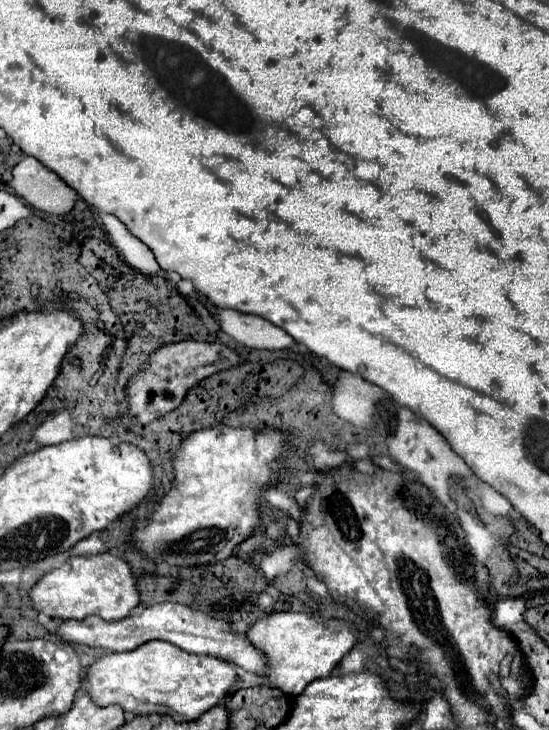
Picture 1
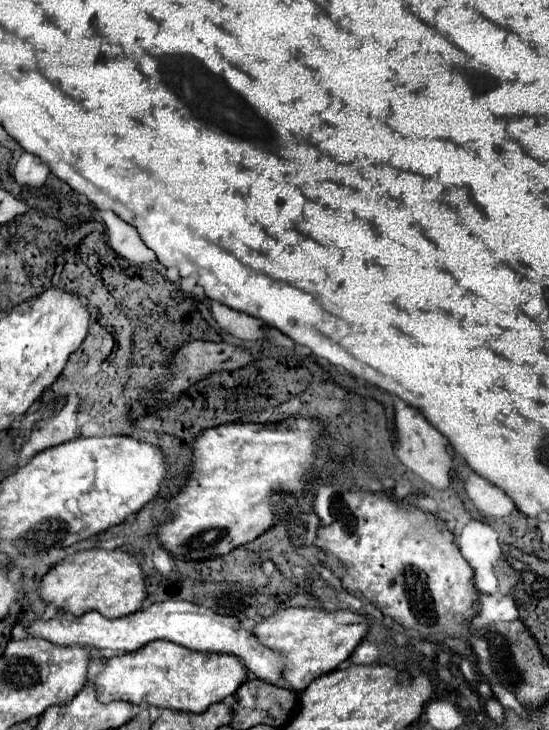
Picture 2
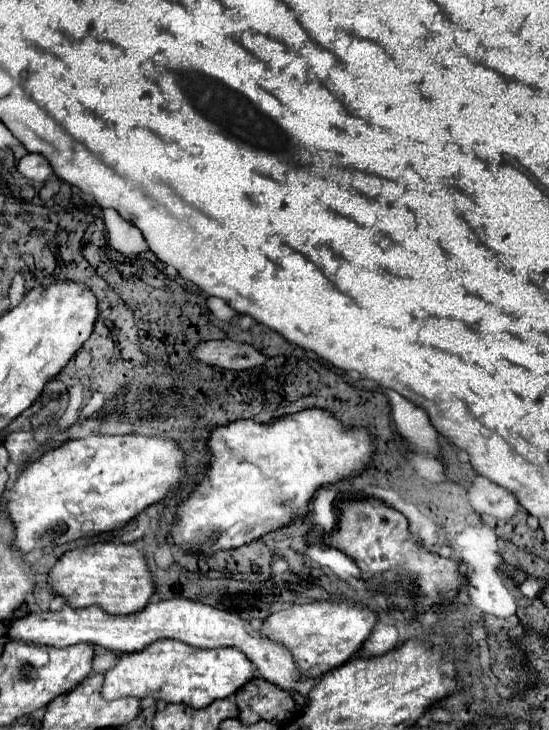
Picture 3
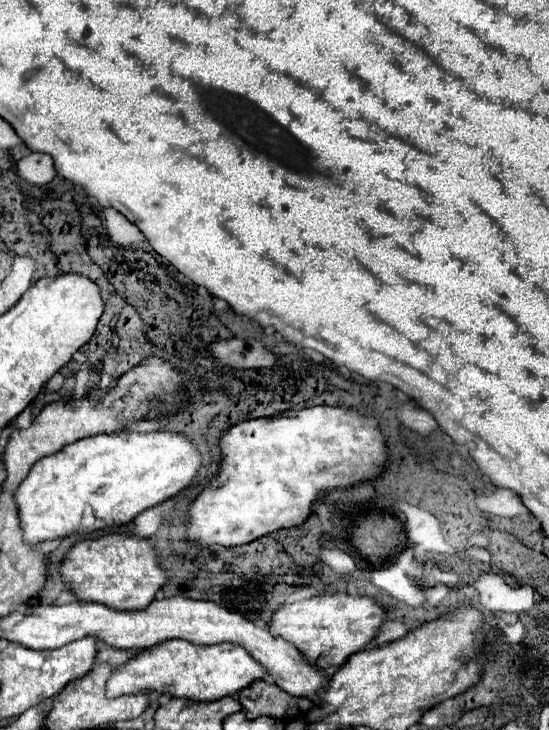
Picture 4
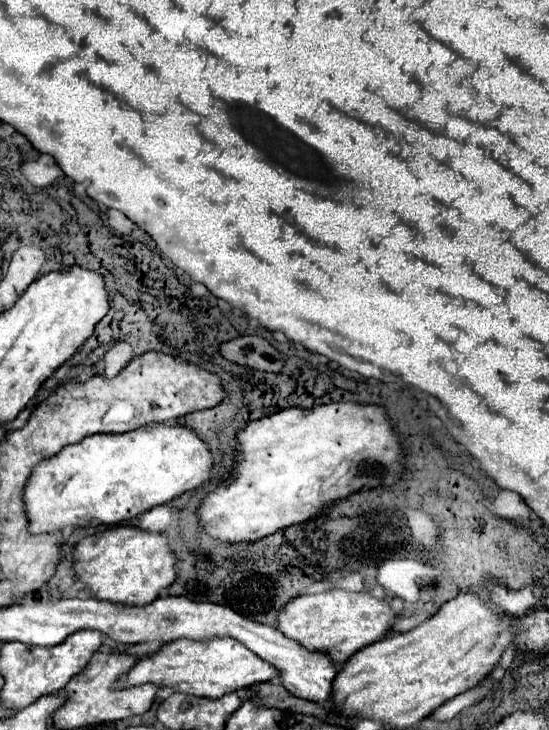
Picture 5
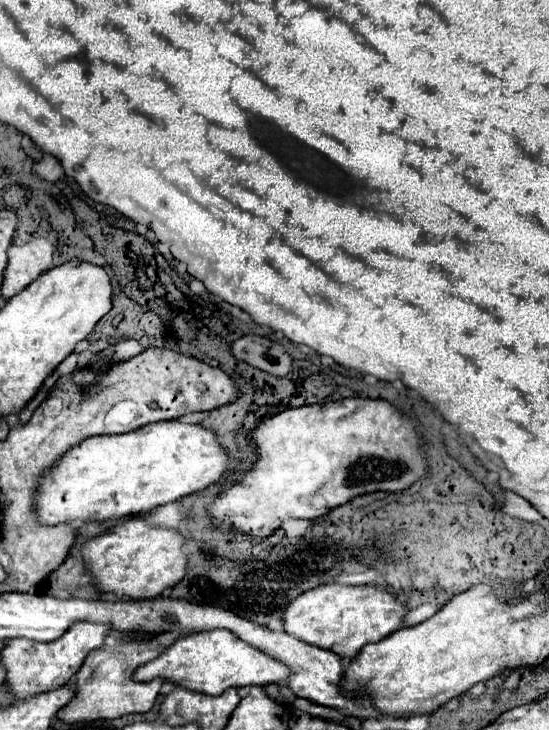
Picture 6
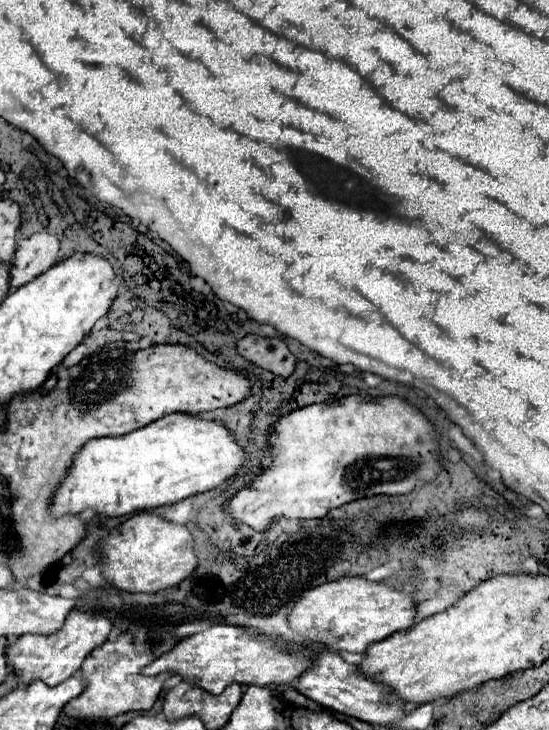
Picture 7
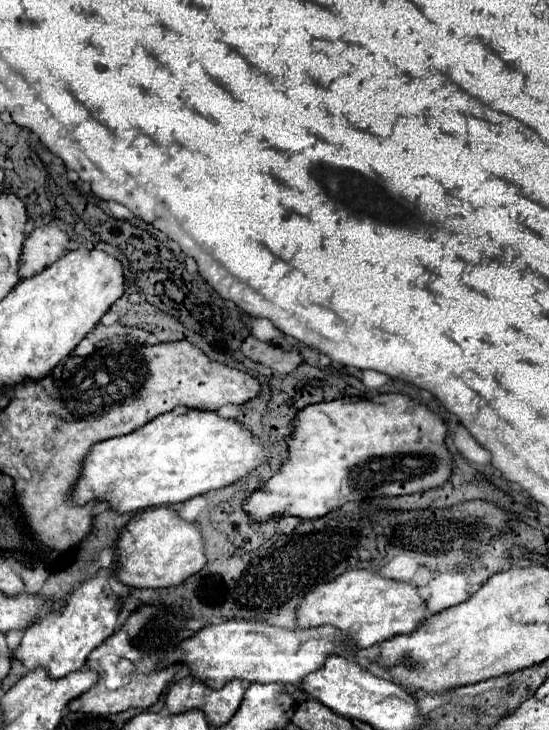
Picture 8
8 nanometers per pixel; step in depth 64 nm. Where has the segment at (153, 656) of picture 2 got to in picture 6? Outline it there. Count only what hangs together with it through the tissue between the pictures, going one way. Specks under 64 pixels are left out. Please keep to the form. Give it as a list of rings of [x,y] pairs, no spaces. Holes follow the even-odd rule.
[[[212,630],[212,632],[178,638],[158,658],[142,664],[134,672],[136,682],[162,678],[162,680],[174,682],[180,688],[188,688],[192,692],[200,692],[208,696],[220,696],[228,688],[286,682],[288,676],[290,676],[290,670],[284,664],[280,664],[278,660],[272,660],[258,648],[252,648],[250,644],[242,642],[228,630]]]

